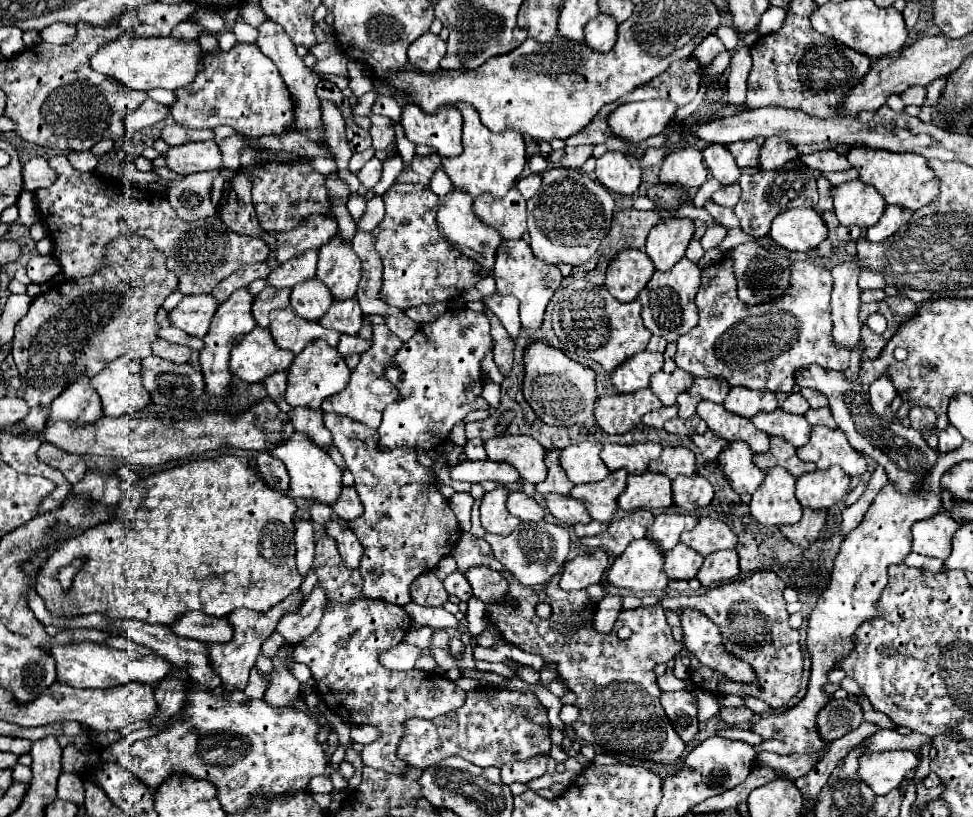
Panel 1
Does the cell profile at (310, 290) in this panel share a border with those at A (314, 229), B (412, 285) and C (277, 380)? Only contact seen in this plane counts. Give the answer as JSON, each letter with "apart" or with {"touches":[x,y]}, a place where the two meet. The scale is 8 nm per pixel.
{"A":"apart","B":"apart","C":"apart"}

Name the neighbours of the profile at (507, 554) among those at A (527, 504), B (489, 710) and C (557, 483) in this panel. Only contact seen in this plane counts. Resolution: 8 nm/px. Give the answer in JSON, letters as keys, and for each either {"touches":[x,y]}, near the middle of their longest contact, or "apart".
{"A":{"touches":[532,521]},"B":"apart","C":"apart"}

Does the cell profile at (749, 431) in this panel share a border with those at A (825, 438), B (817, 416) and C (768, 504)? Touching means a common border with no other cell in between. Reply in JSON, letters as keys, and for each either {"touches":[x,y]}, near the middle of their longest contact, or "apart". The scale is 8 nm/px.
{"A":"apart","B":"apart","C":"apart"}

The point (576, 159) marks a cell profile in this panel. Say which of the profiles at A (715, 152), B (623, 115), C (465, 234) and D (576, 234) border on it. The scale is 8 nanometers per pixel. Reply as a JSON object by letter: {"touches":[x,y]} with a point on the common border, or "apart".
{"A":"apart","B":"apart","C":"apart","D":{"touches":[566,167]}}

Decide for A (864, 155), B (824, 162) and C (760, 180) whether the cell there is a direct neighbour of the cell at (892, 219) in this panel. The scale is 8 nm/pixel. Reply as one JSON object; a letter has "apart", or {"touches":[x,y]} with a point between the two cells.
{"A":{"touches":[900,206]},"B":"apart","C":"apart"}

